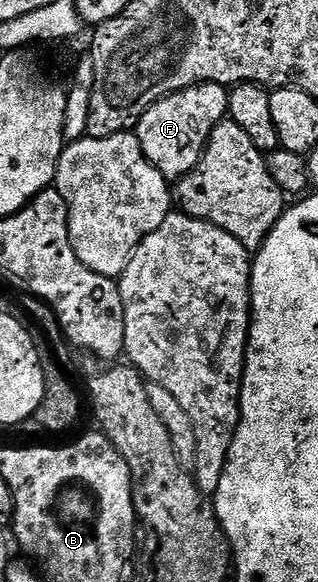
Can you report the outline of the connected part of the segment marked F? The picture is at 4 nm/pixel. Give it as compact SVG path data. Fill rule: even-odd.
M201 82L198 86L191 86L185 90L179 90L177 94L168 94L162 100L158 100L149 110L140 117L140 123L135 128L136 138L140 142L142 152L148 157L148 163L162 176L169 180L185 178L192 169L200 163L204 155L204 147L208 144L214 128L225 121L228 113L229 91L219 86L217 82Z

